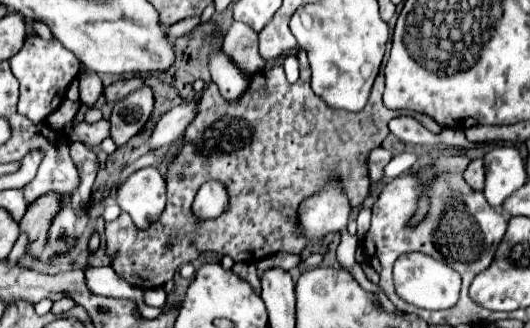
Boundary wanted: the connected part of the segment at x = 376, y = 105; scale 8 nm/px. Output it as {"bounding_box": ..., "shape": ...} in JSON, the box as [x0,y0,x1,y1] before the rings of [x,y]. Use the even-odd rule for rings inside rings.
{"bounding_box":[107,49,403,289],"shape":[[[297,49],[299,59],[299,79],[291,85],[285,79],[283,67],[279,61],[267,65],[265,69],[249,75],[249,89],[247,97],[239,97],[237,101],[227,101],[221,97],[219,87],[211,81],[205,85],[201,97],[199,97],[199,109],[195,121],[187,127],[183,137],[183,147],[175,161],[169,165],[167,171],[167,207],[163,211],[163,217],[159,223],[151,225],[149,229],[137,229],[127,213],[121,213],[119,219],[113,223],[107,223],[107,253],[113,257],[111,267],[115,273],[125,279],[129,285],[137,289],[153,289],[163,287],[185,263],[195,261],[203,251],[213,251],[221,255],[229,255],[233,261],[245,261],[245,263],[259,263],[265,257],[271,257],[279,251],[295,253],[299,255],[305,249],[305,241],[301,237],[295,237],[295,209],[299,203],[311,195],[317,195],[321,189],[325,189],[329,183],[343,185],[343,191],[349,199],[351,209],[361,207],[363,201],[371,193],[371,179],[369,179],[369,167],[367,159],[369,153],[383,143],[387,137],[387,123],[393,117],[403,115],[403,111],[391,111],[383,105],[383,85],[385,77],[383,73],[375,79],[371,97],[367,107],[355,115],[353,121],[359,121],[355,129],[347,129],[349,115],[341,109],[331,109],[325,105],[315,93],[311,93],[309,87],[309,65],[307,55],[303,49]],[[209,179],[221,179],[231,197],[231,209],[223,213],[223,217],[217,217],[215,221],[203,221],[203,225],[195,225],[195,217],[191,217],[191,201],[199,189]],[[163,241],[175,241],[175,249],[163,249]]]}

